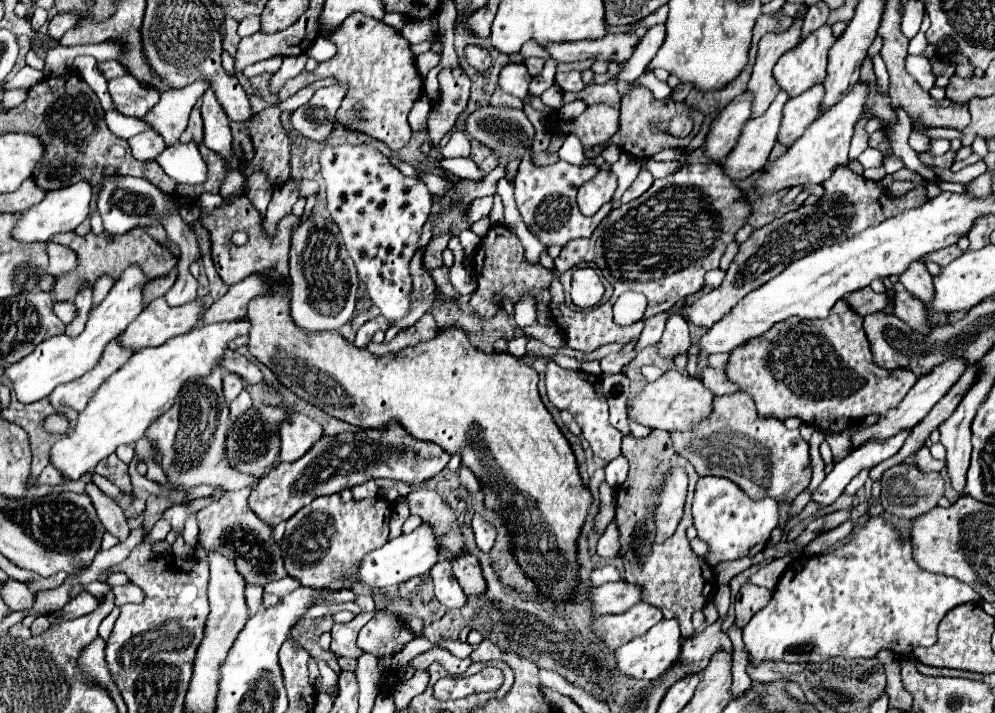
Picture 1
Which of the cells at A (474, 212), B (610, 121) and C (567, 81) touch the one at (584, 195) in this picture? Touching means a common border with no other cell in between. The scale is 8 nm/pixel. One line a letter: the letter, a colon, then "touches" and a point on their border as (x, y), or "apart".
A: apart
B: apart
C: apart

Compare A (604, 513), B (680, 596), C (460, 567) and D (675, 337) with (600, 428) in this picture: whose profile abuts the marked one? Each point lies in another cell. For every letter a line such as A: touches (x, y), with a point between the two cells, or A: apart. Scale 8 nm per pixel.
A: apart
B: touches (621, 444)
C: apart
D: apart

